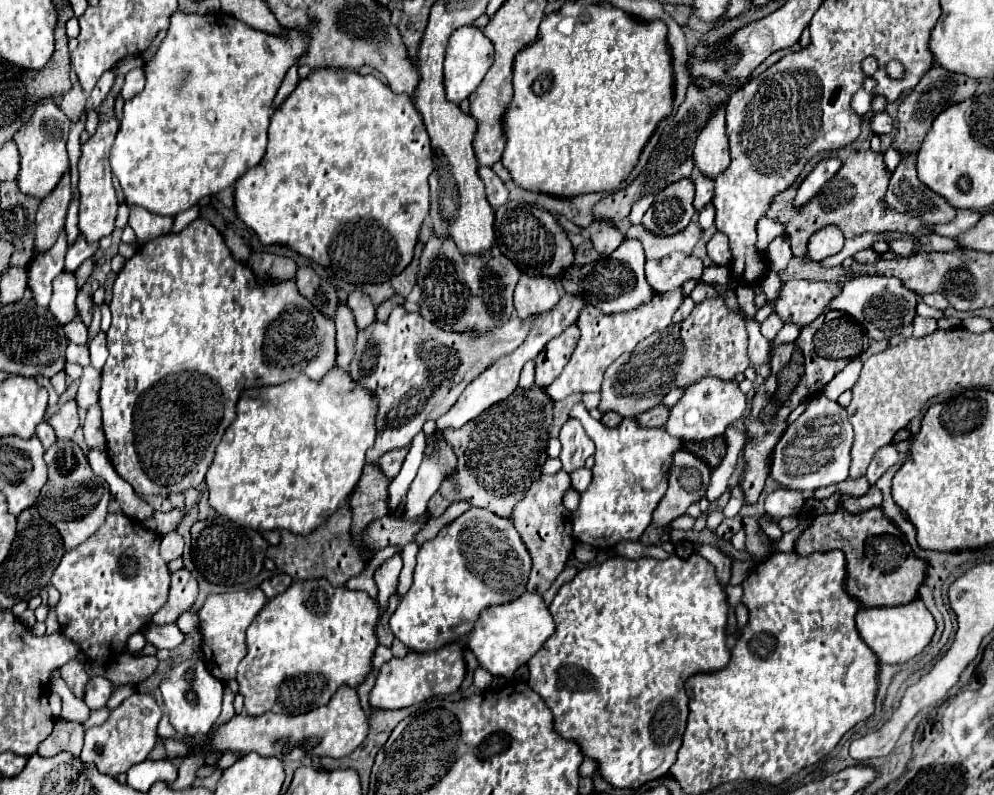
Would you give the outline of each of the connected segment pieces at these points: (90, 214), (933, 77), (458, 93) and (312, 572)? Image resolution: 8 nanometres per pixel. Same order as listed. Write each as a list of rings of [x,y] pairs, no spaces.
[[[110,118],[106,122],[100,122],[94,136],[90,136],[90,140],[86,144],[82,144],[82,156],[78,162],[78,170],[80,170],[80,232],[86,236],[86,240],[98,242],[100,238],[112,234],[114,230],[114,218],[118,212],[118,200],[116,200],[116,192],[112,186],[112,170],[108,164],[108,154],[114,142],[114,136],[118,132],[118,120]]]
[[[932,66],[920,80],[920,84],[916,84],[912,88],[912,92],[900,102],[898,106],[898,132],[892,138],[892,148],[900,152],[900,158],[904,160],[908,154],[916,154],[924,142],[924,136],[928,134],[934,118],[948,106],[958,104],[970,96],[974,96],[976,88],[978,88],[978,80],[968,78],[964,74],[950,74],[946,72],[942,66]]]
[[[462,26],[458,28],[446,44],[446,60],[444,60],[444,90],[446,100],[460,104],[464,98],[468,98],[484,80],[490,64],[494,58],[492,42],[482,34],[480,28],[474,26]]]
[[[340,506],[326,522],[320,524],[316,530],[312,530],[308,536],[300,536],[294,532],[284,530],[282,542],[278,546],[268,548],[268,558],[272,558],[280,572],[290,574],[294,580],[306,580],[306,578],[326,578],[334,586],[346,586],[346,582],[352,576],[358,576],[362,572],[362,552],[352,546],[350,536],[350,522],[352,512],[348,506]]]

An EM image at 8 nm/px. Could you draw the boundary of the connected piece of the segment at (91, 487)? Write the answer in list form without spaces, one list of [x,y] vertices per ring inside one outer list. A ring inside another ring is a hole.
[[[56,440],[54,446],[46,450],[44,460],[48,466],[48,480],[36,500],[36,506],[40,516],[58,528],[64,548],[72,550],[90,538],[104,522],[108,514],[110,488],[100,476],[94,476],[82,448],[70,440]]]

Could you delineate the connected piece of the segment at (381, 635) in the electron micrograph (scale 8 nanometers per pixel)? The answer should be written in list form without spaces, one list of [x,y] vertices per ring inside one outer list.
[[[390,604],[388,610],[386,610],[386,614],[380,618],[380,622],[378,622],[378,626],[376,626],[376,636],[378,636],[378,642],[380,642],[382,646],[392,646],[394,634],[392,634],[392,630],[390,630],[390,626],[388,626],[388,620],[390,620],[390,616],[394,614],[396,606],[398,606],[398,604]]]

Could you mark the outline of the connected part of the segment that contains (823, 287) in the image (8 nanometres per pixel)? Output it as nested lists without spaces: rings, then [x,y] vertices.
[[[788,280],[782,284],[780,294],[772,300],[774,312],[780,314],[786,322],[806,326],[816,320],[826,304],[840,292],[840,286],[834,282],[808,282],[808,280]]]

